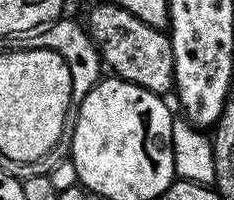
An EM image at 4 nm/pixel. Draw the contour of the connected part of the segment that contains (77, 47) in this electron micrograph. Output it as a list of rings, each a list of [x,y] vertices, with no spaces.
[[[63,16],[57,22],[51,22],[49,26],[23,37],[20,46],[23,50],[50,49],[56,51],[67,62],[68,71],[71,72],[71,102],[68,104],[65,126],[60,132],[59,139],[52,144],[50,150],[44,152],[38,159],[32,159],[30,162],[25,163],[24,166],[25,176],[49,175],[52,168],[56,168],[56,164],[65,162],[70,158],[70,145],[72,144],[72,136],[78,119],[78,106],[84,100],[84,96],[88,96],[91,88],[103,77],[104,63],[102,57],[98,54],[98,49],[96,49],[90,38],[87,27],[83,23],[81,26],[80,23],[73,22],[69,16]]]

